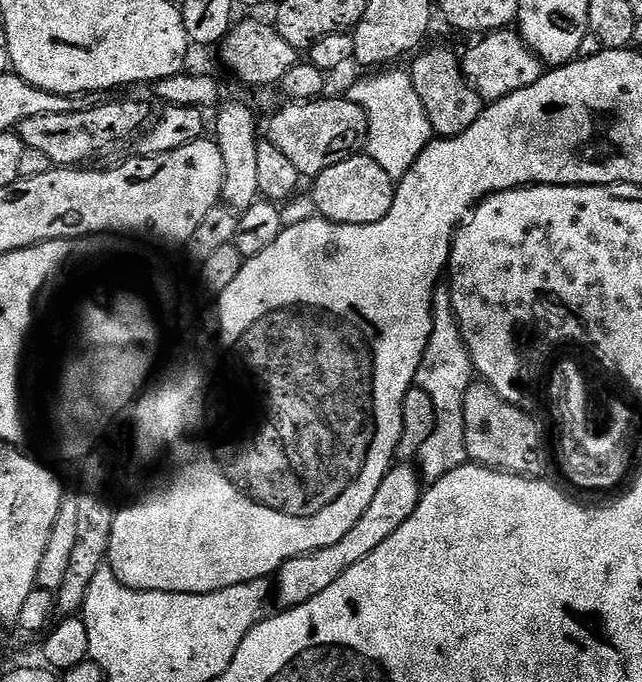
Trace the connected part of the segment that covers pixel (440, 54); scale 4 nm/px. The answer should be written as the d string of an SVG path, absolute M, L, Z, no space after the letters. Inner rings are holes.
M427 48L415 53L411 61L412 68L410 67L414 90L422 101L422 110L426 110L426 118L430 118L430 126L437 137L466 134L466 130L478 122L485 110L486 101L472 89L465 78L459 55L455 56L448 48Z

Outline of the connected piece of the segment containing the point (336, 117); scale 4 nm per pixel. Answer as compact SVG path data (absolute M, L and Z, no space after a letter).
M347 98L328 99L285 103L285 108L274 113L268 124L266 139L290 158L304 178L315 178L322 170L330 170L330 166L338 166L346 158L361 155L368 146L368 119L362 106Z

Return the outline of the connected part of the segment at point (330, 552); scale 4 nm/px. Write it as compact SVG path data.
M400 462L388 471L386 478L382 478L382 486L378 486L378 494L374 494L374 502L366 506L366 514L358 518L350 534L343 536L342 542L334 542L334 546L290 558L280 567L274 576L274 592L278 600L284 603L281 605L285 609L310 602L310 598L318 598L322 590L334 586L334 582L338 582L338 578L342 578L342 574L346 574L350 566L358 566L358 562L362 562L366 554L374 554L374 550L378 550L378 546L382 546L382 542L386 542L386 538L390 538L390 534L394 534L394 530L398 530L402 522L412 517L422 495L421 473L418 468L416 473L415 467L417 468L415 463Z

